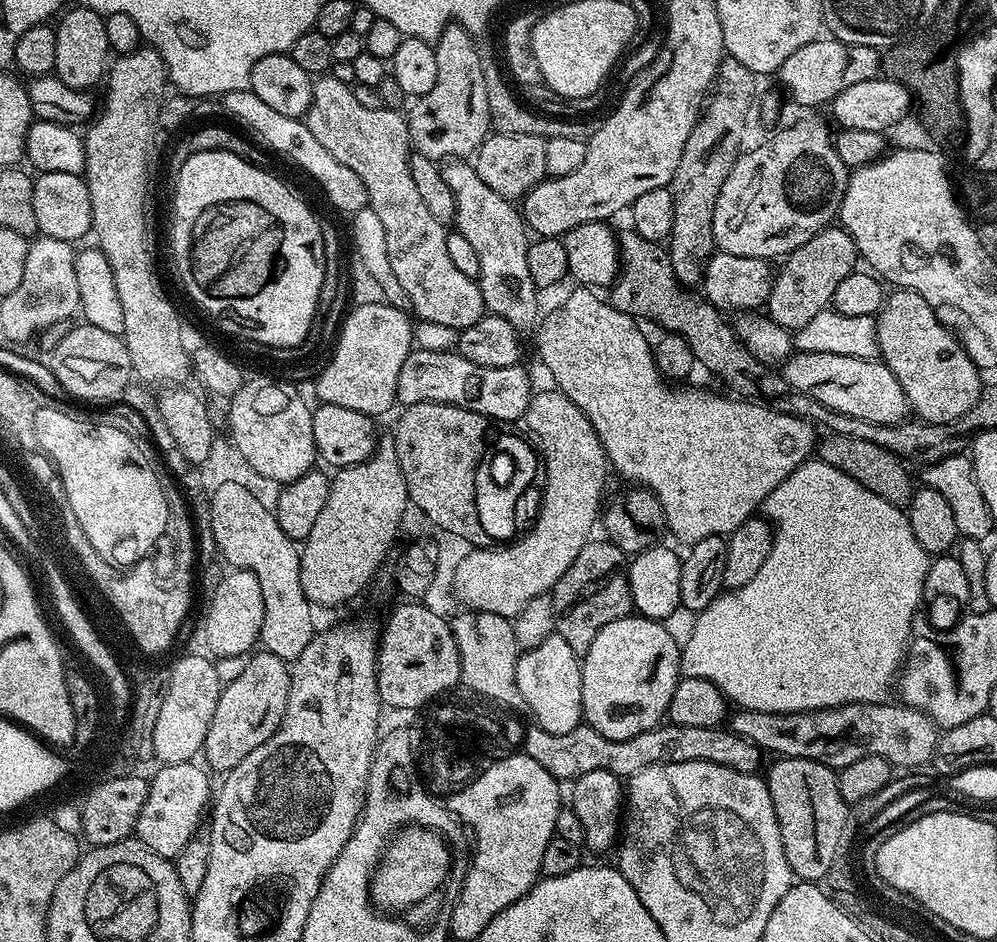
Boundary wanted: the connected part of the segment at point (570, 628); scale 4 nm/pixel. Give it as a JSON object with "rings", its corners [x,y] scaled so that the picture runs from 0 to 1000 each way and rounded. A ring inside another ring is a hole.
{"rings":[[[609,571],[598,572],[591,572],[590,577],[580,584],[580,592],[572,597],[572,605],[560,614],[552,630],[556,639],[557,674],[563,675],[568,686],[580,694],[589,692],[604,665],[636,650],[627,586]]]}

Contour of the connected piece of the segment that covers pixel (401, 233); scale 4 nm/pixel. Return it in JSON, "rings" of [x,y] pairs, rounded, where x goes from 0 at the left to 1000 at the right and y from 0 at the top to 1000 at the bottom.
{"rings":[[[325,79],[314,88],[313,107],[307,131],[311,142],[319,146],[321,154],[327,155],[327,159],[331,159],[331,163],[335,163],[335,168],[339,168],[343,176],[355,180],[355,185],[363,189],[369,207],[369,220],[375,223],[375,227],[379,227],[379,232],[387,244],[387,270],[391,270],[391,287],[399,295],[403,308],[407,308],[413,322],[412,330],[427,343],[438,343],[460,350],[475,346],[475,342],[482,340],[487,334],[487,328],[480,300],[467,295],[467,291],[463,291],[463,287],[455,282],[454,276],[451,275],[451,265],[447,265],[447,240],[439,236],[435,227],[431,227],[431,222],[423,215],[423,209],[415,197],[415,189],[411,186],[408,126],[395,116],[383,114],[370,117],[369,114],[362,113],[359,104],[355,104],[350,90],[339,87],[339,83],[331,79]]]}

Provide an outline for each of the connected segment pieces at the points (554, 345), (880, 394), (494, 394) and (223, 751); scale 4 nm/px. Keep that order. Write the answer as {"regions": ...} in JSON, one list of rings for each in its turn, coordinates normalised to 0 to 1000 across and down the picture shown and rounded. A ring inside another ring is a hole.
{"regions":[[[[576,308],[564,325],[547,334],[541,341],[542,378],[546,381],[546,386],[550,390],[555,406],[558,407],[555,409],[561,415],[566,416],[568,423],[572,423],[572,427],[576,427],[576,431],[580,431],[580,435],[584,435],[584,439],[588,439],[588,444],[592,444],[592,452],[596,452],[596,456],[600,461],[613,500],[615,497],[624,508],[631,510],[631,515],[650,519],[658,527],[663,535],[663,540],[666,542],[666,555],[670,565],[674,564],[680,572],[687,573],[687,579],[690,580],[698,577],[704,571],[712,571],[713,569],[729,571],[733,569],[736,563],[740,563],[740,558],[744,558],[744,554],[753,552],[759,547],[760,540],[765,536],[767,529],[776,520],[776,516],[788,512],[788,507],[792,507],[792,503],[796,503],[796,499],[800,499],[800,495],[804,495],[806,489],[815,483],[820,471],[819,455],[809,446],[792,439],[784,439],[766,427],[744,425],[735,423],[730,418],[717,420],[716,417],[705,416],[702,412],[675,410],[658,392],[658,386],[654,383],[652,361],[650,365],[645,350],[642,349],[645,347],[635,337],[624,333],[624,329],[620,329],[612,321],[606,320],[605,323],[598,314],[601,313],[594,308]]],[[[799,373],[785,383],[786,403],[795,416],[803,416],[837,435],[865,444],[865,448],[901,450],[912,441],[911,424],[891,387],[882,381],[851,379],[849,376]]],[[[418,368],[399,393],[397,424],[402,430],[439,427],[466,432],[496,447],[521,447],[536,419],[534,403],[521,385],[493,392],[471,384],[460,373],[436,374]]],[[[257,690],[244,705],[245,710],[221,731],[219,749],[215,749],[215,762],[211,762],[211,775],[207,775],[203,795],[204,810],[210,816],[218,815],[221,822],[228,822],[251,800],[251,796],[259,796],[267,783],[275,780],[287,758],[287,745],[291,741],[293,715],[290,702]]]]}

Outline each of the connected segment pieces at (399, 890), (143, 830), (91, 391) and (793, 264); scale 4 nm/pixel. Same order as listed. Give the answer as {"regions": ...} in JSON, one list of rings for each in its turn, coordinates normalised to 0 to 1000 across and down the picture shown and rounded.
{"regions":[[[[406,877],[389,893],[385,912],[377,918],[371,939],[373,959],[385,970],[408,969],[429,950],[440,948],[452,925],[453,901],[444,887],[429,879]]],[[[197,809],[165,811],[157,816],[148,828],[146,851],[142,851],[142,864],[138,864],[134,887],[150,902],[154,902],[154,907],[175,911],[187,898],[187,894],[191,894],[191,890],[197,886],[202,878],[201,869],[204,866],[206,869],[210,861],[210,821]]],[[[80,342],[77,348],[69,347],[65,358],[50,374],[46,385],[52,396],[62,406],[65,417],[80,425],[106,425],[116,427],[128,412],[128,402],[133,402],[130,376],[126,372],[123,360],[114,355],[106,355],[106,350],[98,350],[98,346]]],[[[831,240],[816,248],[812,257],[800,261],[800,265],[785,273],[783,280],[786,281],[777,290],[770,313],[768,334],[780,346],[799,350],[808,346],[818,333],[829,328],[837,308],[841,308],[841,299],[845,299],[845,295],[849,295],[854,289],[860,288],[859,258],[847,242]]]]}

